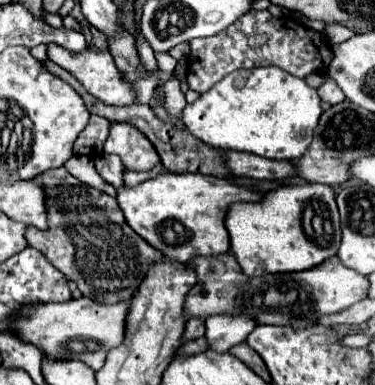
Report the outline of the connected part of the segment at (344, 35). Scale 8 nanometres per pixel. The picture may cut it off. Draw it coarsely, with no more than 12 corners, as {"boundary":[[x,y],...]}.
{"boundary":[[327,25],[323,35],[329,45],[347,41],[353,31],[343,25]]}

